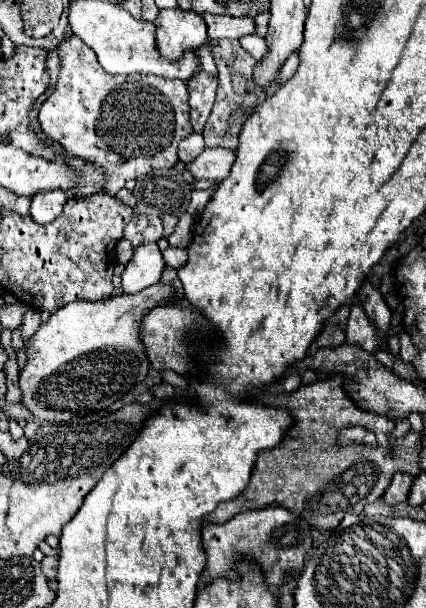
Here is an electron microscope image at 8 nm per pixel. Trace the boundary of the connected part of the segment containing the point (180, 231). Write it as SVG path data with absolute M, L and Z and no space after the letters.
M185 212L179 218L179 224L175 226L175 232L167 238L167 242L169 242L169 246L183 246L183 248L187 248L189 242L191 242L191 236L193 236L193 218Z

